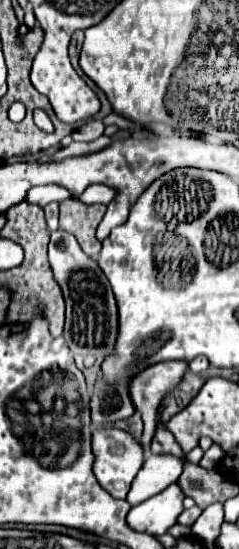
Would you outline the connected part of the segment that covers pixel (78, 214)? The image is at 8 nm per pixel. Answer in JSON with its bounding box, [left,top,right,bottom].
[61,199,105,255]

